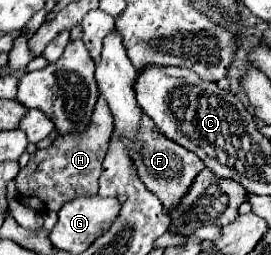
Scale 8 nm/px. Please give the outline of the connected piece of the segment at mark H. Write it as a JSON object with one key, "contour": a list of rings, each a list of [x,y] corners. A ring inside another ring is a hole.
{"contour":[[[102,95],[98,97],[92,121],[86,131],[78,135],[64,135],[56,137],[54,143],[48,149],[38,149],[32,157],[28,167],[24,167],[18,177],[18,191],[20,191],[20,201],[24,205],[30,205],[34,211],[42,213],[46,209],[50,211],[60,211],[60,207],[76,197],[90,197],[98,193],[98,177],[102,171],[102,161],[108,149],[108,141],[112,135],[114,123],[112,115],[108,109],[106,99]]]}

